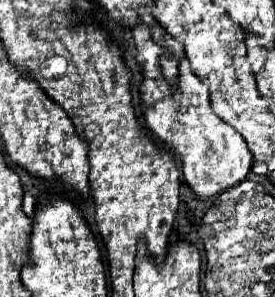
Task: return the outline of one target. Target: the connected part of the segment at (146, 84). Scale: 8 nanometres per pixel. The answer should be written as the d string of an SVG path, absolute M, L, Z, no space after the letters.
M139 23L133 29L133 39L137 47L137 61L143 61L143 83L139 87L141 101L143 101L143 117L147 129L153 133L157 141L161 141L171 153L179 155L183 175L191 191L201 199L207 201L213 195L219 195L233 185L245 181L247 173L251 171L253 155L247 149L243 137L223 119L219 119L211 105L209 105L209 91L207 85L201 83L197 75L193 75L189 61L183 59L179 63L179 87L173 89L161 73L159 55L163 49L151 39L149 27Z

